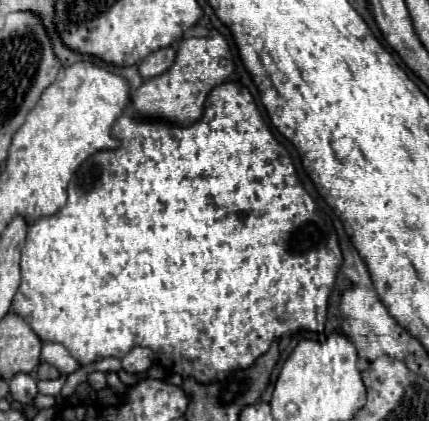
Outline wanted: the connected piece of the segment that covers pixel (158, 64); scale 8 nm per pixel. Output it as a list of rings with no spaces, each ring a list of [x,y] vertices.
[[[168,46],[168,48],[160,48],[160,50],[152,52],[150,56],[146,56],[146,58],[140,62],[138,72],[140,72],[140,76],[142,76],[144,80],[154,78],[154,76],[166,72],[166,70],[172,66],[174,58],[176,58],[174,48],[170,48],[170,46]]]

